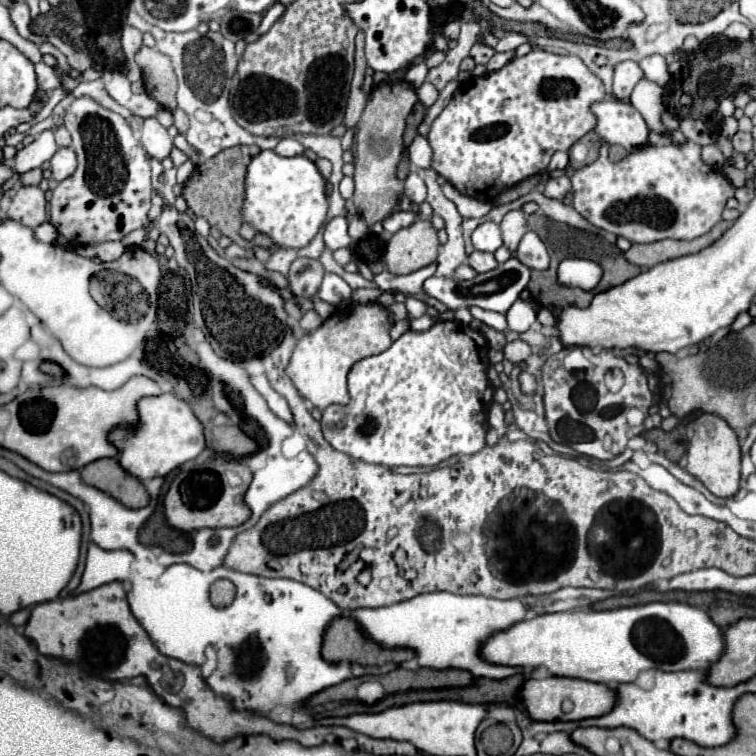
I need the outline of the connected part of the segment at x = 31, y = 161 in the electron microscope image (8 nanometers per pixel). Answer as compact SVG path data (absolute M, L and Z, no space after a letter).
M50 129L42 131L30 145L22 147L14 157L14 171L26 173L30 169L42 167L44 161L52 159L52 155L58 151L58 145L54 143L54 133Z

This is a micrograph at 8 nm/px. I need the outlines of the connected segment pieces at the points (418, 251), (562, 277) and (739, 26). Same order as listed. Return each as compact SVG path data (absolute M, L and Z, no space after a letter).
M418 219L416 223L400 229L392 235L386 247L386 265L394 275L406 275L418 271L438 257L438 235L428 219Z
M568 257L558 265L558 283L572 289L592 291L602 279L602 267L588 259Z
M732 23L724 33L726 33L726 37L730 37L734 41L746 41L746 39L750 39L750 29L744 23Z

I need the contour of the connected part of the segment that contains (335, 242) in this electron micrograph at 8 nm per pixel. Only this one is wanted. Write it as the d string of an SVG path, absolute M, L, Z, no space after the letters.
M334 217L326 223L324 227L324 243L330 251L336 251L340 247L348 247L350 245L350 235L348 235L348 221L346 217Z

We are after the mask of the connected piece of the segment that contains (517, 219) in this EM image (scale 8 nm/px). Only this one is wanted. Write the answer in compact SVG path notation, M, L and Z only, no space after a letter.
M522 209L518 211L508 211L500 223L500 229L502 229L502 239L504 239L504 245L514 253L518 249L518 243L520 239L524 237L524 233L528 231L528 225L526 225L526 213Z

